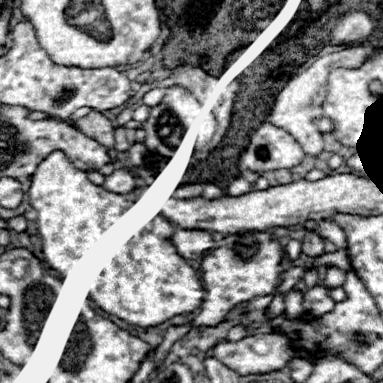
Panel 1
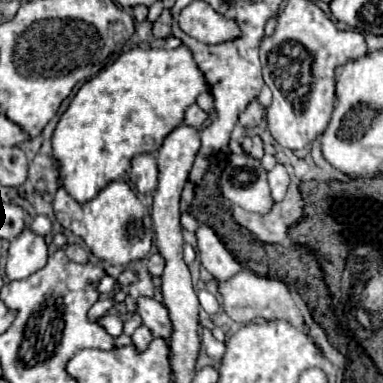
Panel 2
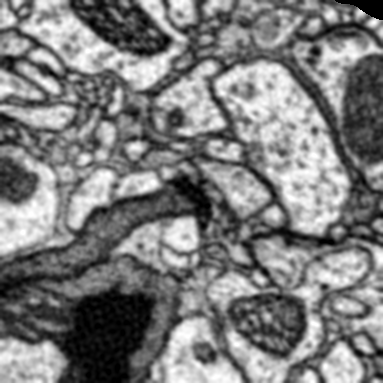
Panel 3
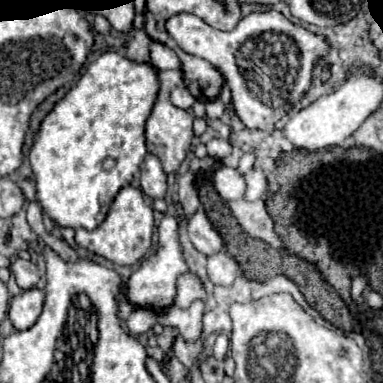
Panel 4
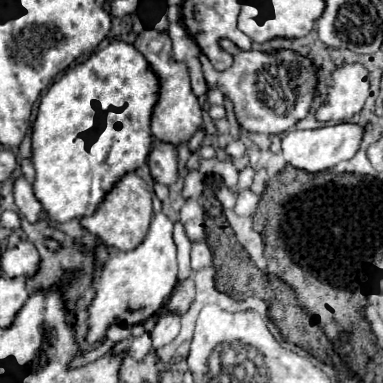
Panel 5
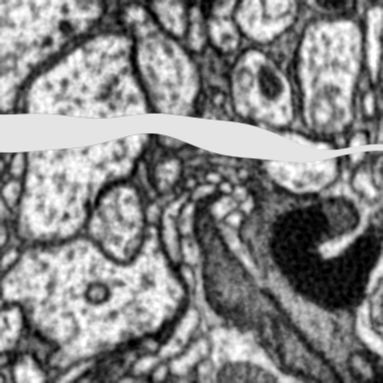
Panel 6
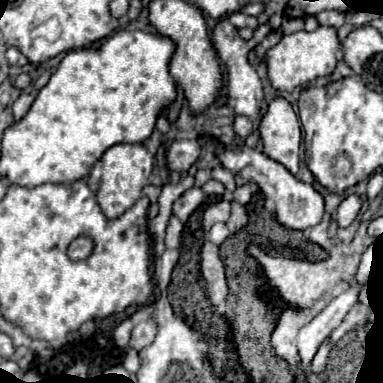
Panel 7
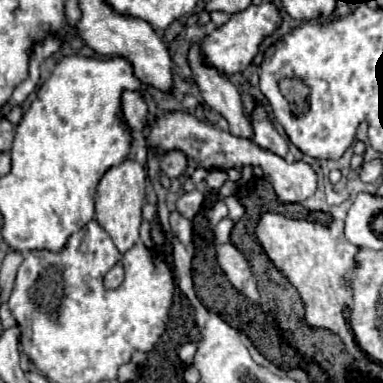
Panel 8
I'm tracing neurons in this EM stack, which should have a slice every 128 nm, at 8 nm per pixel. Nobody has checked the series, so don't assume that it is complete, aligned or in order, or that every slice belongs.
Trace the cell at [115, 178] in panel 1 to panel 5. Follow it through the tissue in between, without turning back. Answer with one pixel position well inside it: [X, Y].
[188, 49]

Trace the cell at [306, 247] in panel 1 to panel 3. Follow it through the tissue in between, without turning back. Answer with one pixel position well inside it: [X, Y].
[38, 118]

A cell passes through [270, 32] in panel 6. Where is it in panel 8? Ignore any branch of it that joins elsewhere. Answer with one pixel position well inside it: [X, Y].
[232, 47]

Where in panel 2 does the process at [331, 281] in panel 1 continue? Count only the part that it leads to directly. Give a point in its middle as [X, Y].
[113, 325]

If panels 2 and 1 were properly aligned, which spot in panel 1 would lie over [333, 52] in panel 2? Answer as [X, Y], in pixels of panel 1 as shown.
[40, 53]

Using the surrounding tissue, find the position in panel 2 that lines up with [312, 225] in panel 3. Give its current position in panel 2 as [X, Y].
[180, 70]

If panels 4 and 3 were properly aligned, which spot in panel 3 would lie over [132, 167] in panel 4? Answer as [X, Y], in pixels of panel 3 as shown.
[243, 143]

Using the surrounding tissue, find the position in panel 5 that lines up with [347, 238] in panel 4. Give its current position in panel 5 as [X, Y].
[343, 254]

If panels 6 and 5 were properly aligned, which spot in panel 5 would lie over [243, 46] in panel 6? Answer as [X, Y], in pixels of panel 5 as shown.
[240, 59]

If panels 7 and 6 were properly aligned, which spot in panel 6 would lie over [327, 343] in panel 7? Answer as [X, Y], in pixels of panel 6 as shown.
[371, 306]

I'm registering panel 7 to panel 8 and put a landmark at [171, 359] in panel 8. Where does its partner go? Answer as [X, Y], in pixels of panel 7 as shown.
[115, 344]

